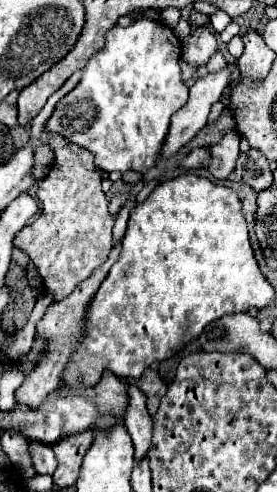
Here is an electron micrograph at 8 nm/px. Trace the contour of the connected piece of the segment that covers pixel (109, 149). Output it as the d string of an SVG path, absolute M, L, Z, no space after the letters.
M138 19L130 27L114 27L106 35L106 47L92 55L84 67L80 83L64 95L50 119L42 129L42 143L46 145L48 133L62 133L64 139L90 149L96 155L96 167L110 171L138 171L146 173L158 159L164 137L168 133L170 117L188 99L188 87L180 79L180 41L174 31L158 21Z

